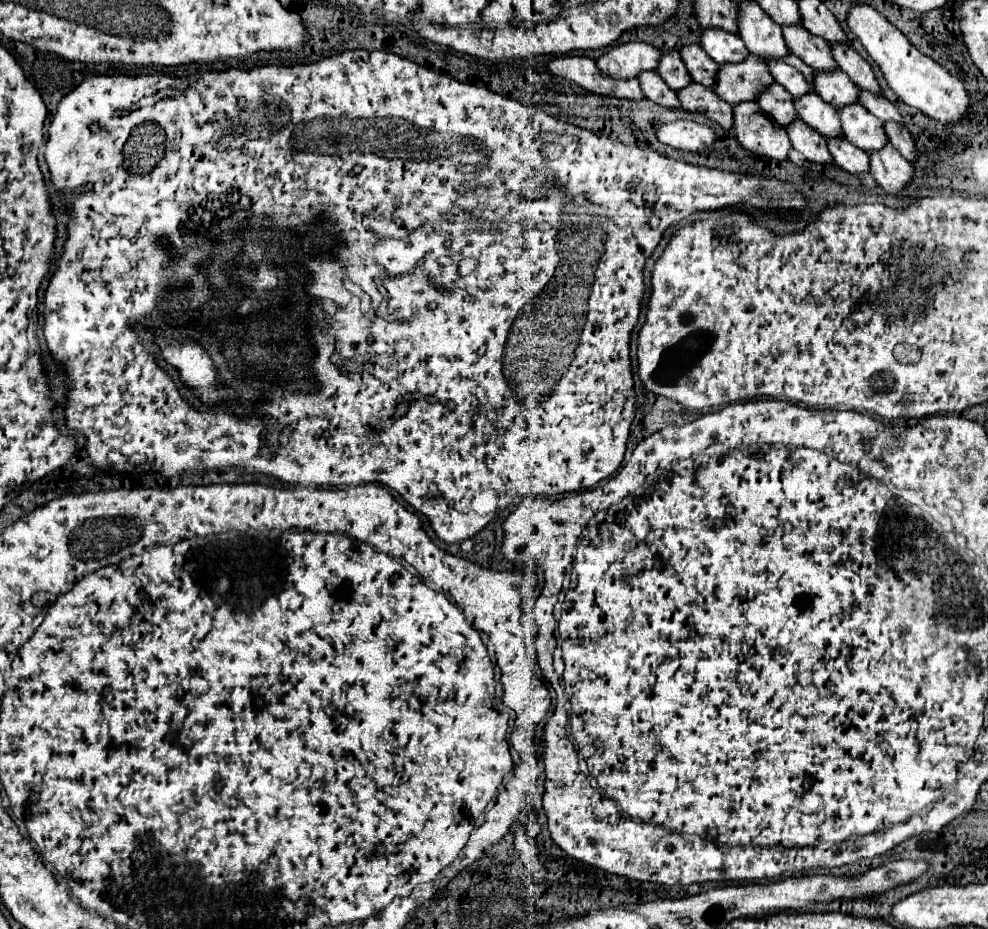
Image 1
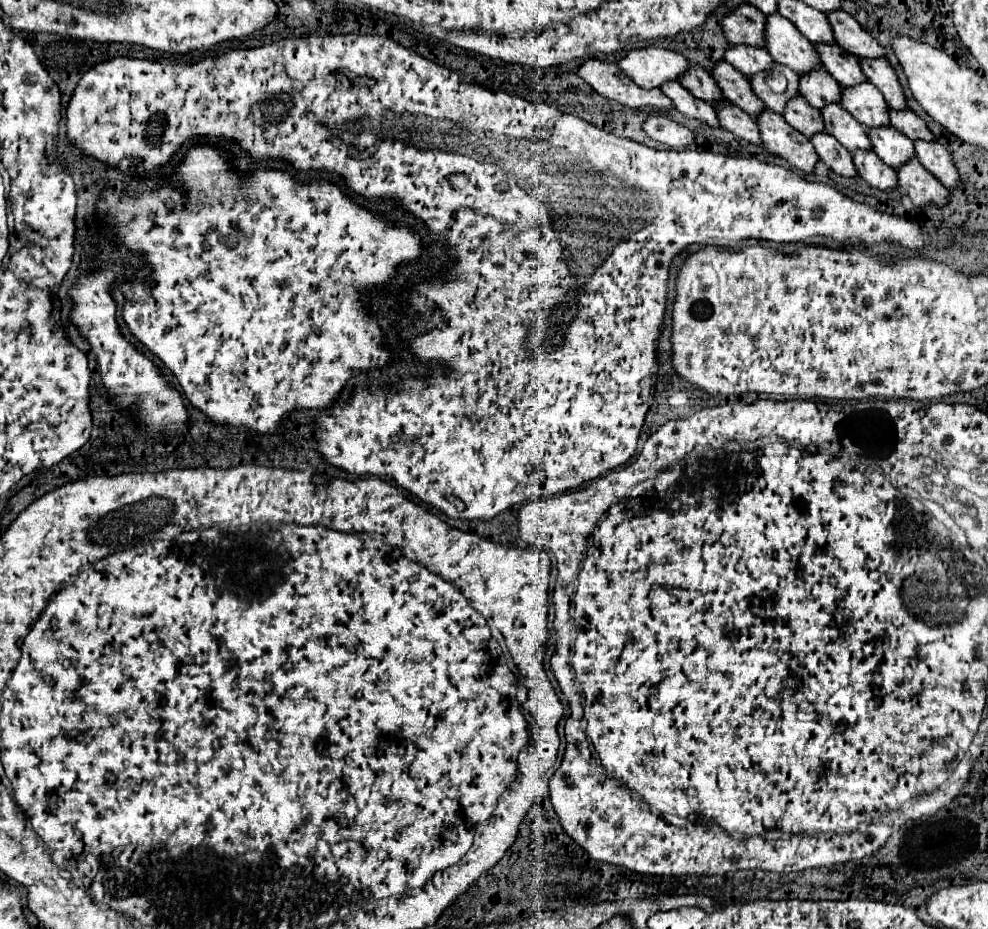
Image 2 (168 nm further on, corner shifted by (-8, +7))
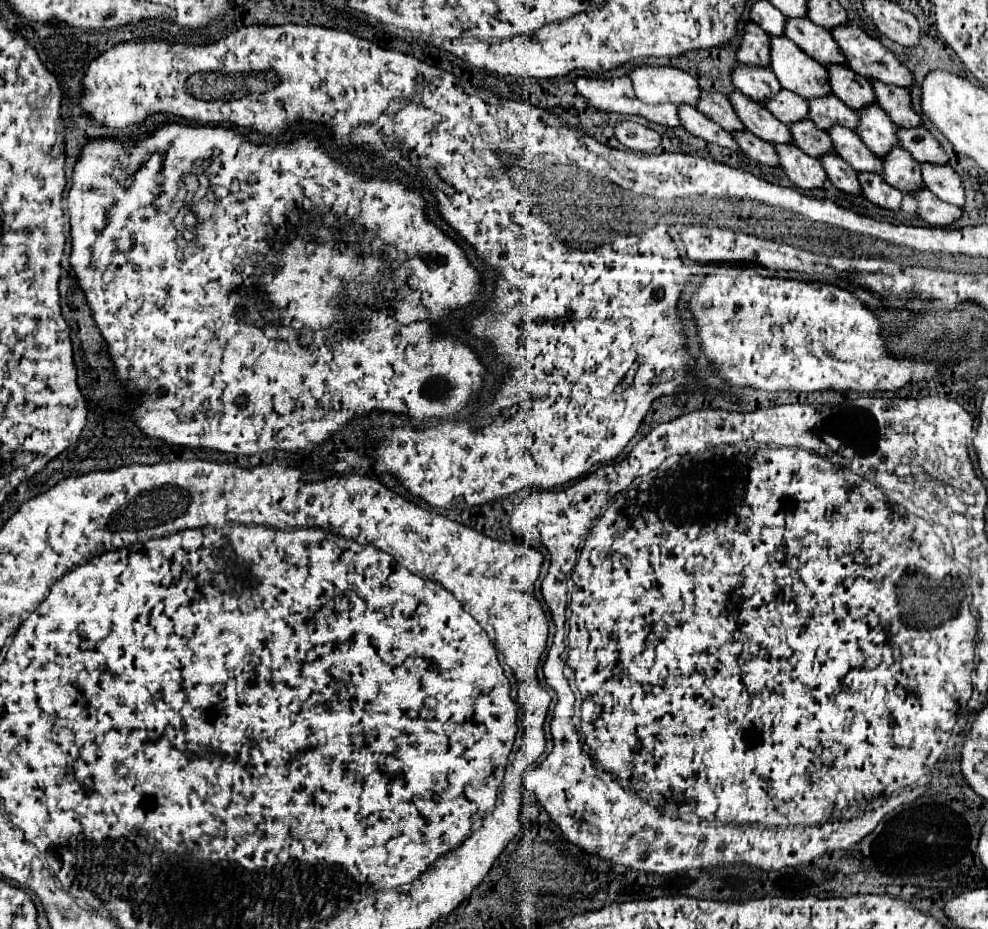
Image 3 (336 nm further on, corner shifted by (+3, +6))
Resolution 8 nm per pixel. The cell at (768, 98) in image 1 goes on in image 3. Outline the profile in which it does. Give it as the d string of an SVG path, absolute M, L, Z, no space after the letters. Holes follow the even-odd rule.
M803 118L801 122L791 122L789 130L791 130L793 142L805 154L809 154L813 158L819 158L819 156L823 156L823 154L833 150L829 134L825 130L813 126L813 120L809 120L809 118Z

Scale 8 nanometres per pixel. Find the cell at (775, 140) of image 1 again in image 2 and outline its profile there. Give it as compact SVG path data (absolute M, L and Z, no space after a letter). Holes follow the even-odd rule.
M766 109L756 121L760 125L764 147L770 153L786 159L792 167L804 173L814 173L814 167L820 161L818 153L806 137L800 137L800 133L784 121L782 115Z

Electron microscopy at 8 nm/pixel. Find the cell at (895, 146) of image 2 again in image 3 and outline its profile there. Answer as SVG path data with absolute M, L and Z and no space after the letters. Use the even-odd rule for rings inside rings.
M893 146L883 162L883 180L903 194L909 194L911 190L919 190L923 186L921 172L919 172L919 162L901 146Z

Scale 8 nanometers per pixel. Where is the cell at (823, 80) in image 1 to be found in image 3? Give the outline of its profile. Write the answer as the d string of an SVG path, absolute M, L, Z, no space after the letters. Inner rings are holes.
M865 106L865 110L857 110L859 114L859 126L857 136L873 150L877 156L885 156L889 152L889 146L899 144L895 132L897 126L891 122L891 118L877 106Z

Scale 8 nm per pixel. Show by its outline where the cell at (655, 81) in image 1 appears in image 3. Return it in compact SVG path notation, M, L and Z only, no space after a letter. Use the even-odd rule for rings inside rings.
M679 106L677 114L679 114L681 124L685 126L685 130L691 132L693 136L699 136L699 138L703 138L707 142L719 144L719 146L729 148L729 150L737 150L739 148L735 144L733 136L727 130L723 130L719 124L715 124L713 120L703 116L699 110L693 110L693 106Z

